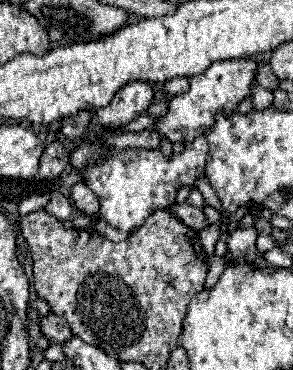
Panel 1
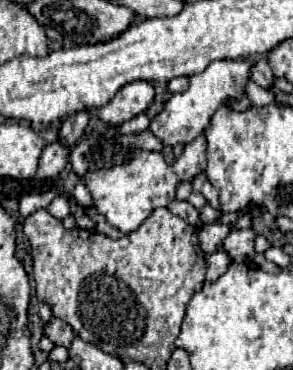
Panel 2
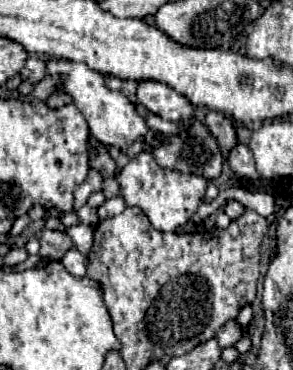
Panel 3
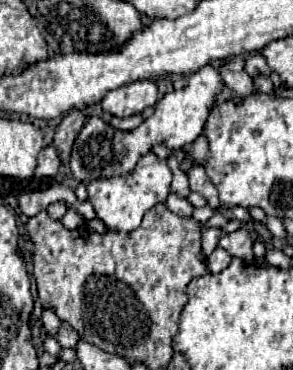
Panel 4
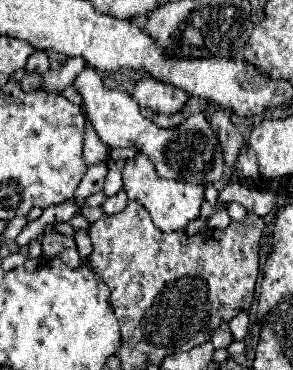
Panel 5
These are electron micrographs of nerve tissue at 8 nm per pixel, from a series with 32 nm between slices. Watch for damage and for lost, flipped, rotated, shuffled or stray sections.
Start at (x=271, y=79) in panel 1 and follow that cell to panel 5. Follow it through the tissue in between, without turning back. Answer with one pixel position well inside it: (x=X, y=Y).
(x=39, y=62)

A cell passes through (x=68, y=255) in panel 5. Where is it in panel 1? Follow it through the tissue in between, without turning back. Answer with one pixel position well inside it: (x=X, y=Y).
(x=216, y=265)

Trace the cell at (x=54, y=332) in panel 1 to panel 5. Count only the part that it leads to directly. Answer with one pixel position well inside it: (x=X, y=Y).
(x=222, y=338)

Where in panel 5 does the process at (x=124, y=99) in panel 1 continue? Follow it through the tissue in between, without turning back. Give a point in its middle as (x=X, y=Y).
(x=162, y=99)

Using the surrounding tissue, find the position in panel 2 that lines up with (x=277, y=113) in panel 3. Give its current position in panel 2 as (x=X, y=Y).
(x=15, y=113)

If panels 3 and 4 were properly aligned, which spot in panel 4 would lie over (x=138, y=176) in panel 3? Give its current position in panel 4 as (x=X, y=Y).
(x=154, y=176)

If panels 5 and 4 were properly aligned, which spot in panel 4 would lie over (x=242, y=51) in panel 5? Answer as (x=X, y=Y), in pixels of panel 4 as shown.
(x=50, y=51)

